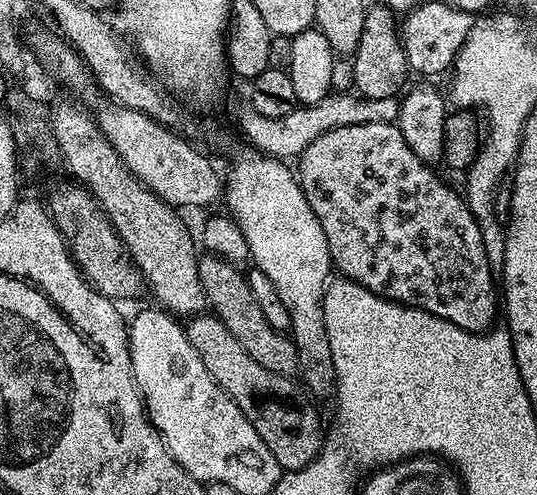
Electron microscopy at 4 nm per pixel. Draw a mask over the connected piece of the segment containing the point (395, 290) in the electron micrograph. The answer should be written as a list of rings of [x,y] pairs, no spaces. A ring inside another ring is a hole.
[[[389,123],[353,124],[351,127],[333,128],[324,134],[316,136],[313,141],[304,148],[298,156],[297,177],[299,186],[305,192],[305,200],[309,200],[309,208],[321,220],[321,228],[325,231],[325,240],[329,240],[329,252],[331,253],[332,267],[342,277],[360,282],[369,292],[373,292],[382,298],[388,298],[390,302],[399,302],[403,306],[416,306],[419,310],[429,312],[438,318],[449,320],[457,324],[462,330],[486,332],[492,329],[495,318],[495,309],[500,309],[501,298],[497,293],[497,278],[493,273],[491,257],[485,252],[485,240],[481,240],[481,228],[473,216],[473,212],[467,207],[464,195],[459,194],[451,186],[446,186],[428,163],[421,161],[405,144],[405,136],[401,136],[398,125]]]

